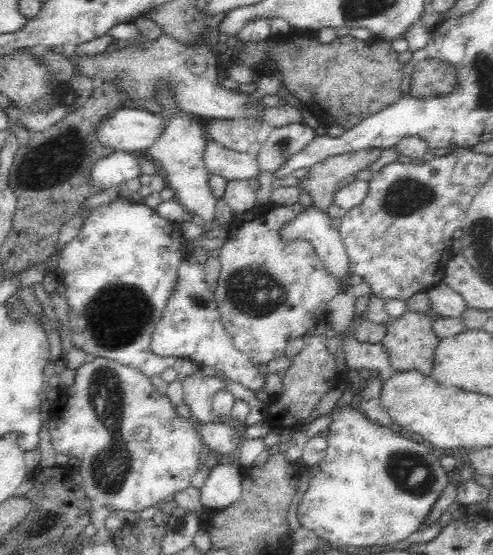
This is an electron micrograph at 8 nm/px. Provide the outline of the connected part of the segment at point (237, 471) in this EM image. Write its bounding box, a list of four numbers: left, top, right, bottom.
[200,459,242,510]

